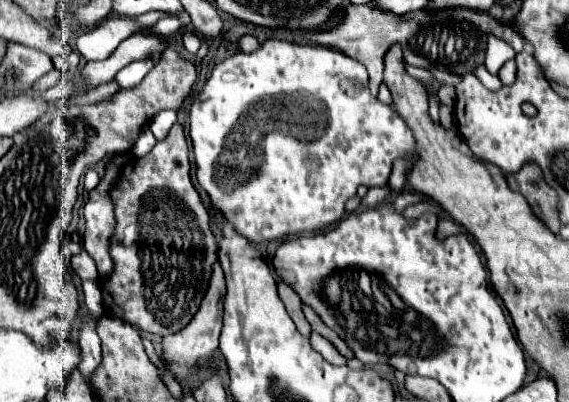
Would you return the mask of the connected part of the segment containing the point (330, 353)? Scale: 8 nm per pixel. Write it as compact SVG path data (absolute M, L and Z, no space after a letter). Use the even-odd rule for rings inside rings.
M311 332L311 338L309 338L309 342L311 342L311 346L313 346L313 350L317 350L317 352L321 352L321 356L329 362L329 364L333 364L333 366L343 366L347 360L333 348L333 344L329 342L329 340L325 340L325 338L321 338L319 334L315 334L315 332Z

